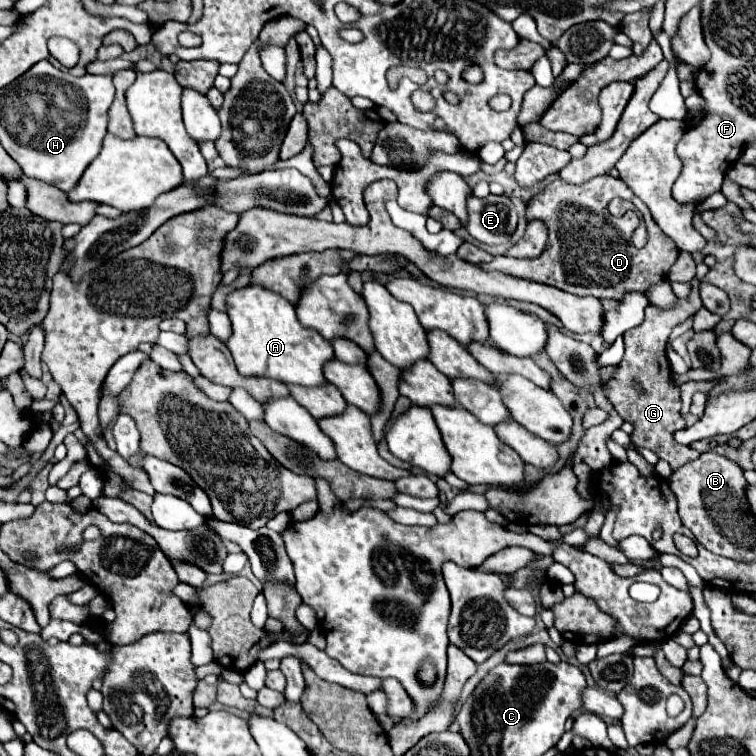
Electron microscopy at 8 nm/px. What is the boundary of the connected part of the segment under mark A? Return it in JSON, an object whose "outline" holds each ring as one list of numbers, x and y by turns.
{"outline":[[247,285,227,295,227,315,233,333,225,345,229,347,239,373,271,377,303,387,327,383,323,377,323,363,333,359,331,343,323,341,315,329,305,329,297,321,295,307,287,299,261,285]]}

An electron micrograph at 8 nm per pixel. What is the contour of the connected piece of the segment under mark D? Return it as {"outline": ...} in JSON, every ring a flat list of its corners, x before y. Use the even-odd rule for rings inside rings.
{"outline":[[609,175,593,177,583,185,571,185,555,179,541,193,529,199,525,217,527,221,537,219,547,225,549,237,543,253,535,259,495,257,491,263,479,265,481,269,553,285,573,295,593,295,617,301,625,291,645,293,653,283,667,279,671,265,679,257,675,243,651,221,651,213,647,213,643,201,639,201,639,197,635,197,635,193,621,179],[613,197,629,199,641,211,649,233,649,241,643,249,637,249,631,243,631,221,617,219,607,211,607,203]]}

